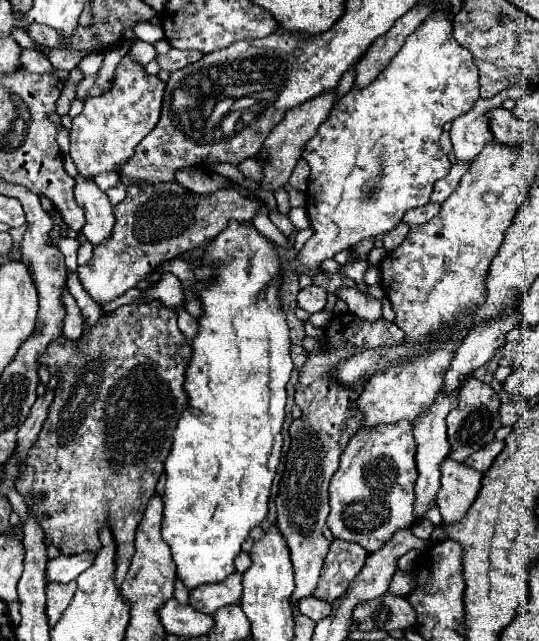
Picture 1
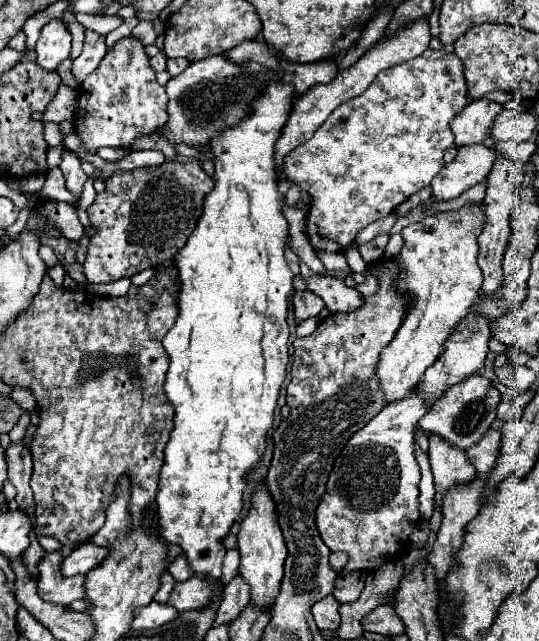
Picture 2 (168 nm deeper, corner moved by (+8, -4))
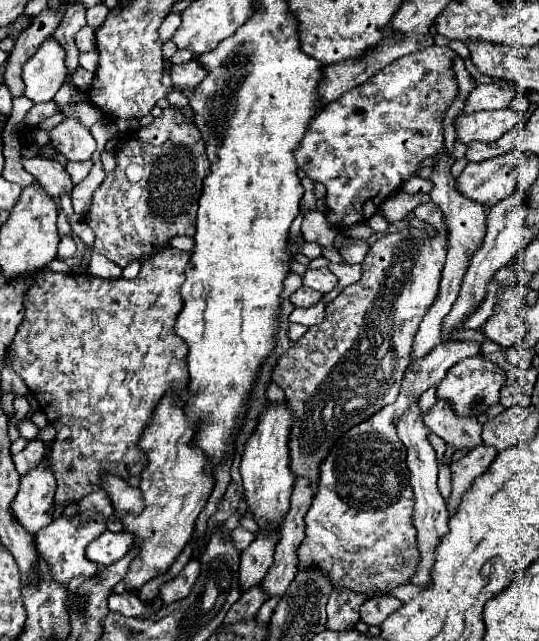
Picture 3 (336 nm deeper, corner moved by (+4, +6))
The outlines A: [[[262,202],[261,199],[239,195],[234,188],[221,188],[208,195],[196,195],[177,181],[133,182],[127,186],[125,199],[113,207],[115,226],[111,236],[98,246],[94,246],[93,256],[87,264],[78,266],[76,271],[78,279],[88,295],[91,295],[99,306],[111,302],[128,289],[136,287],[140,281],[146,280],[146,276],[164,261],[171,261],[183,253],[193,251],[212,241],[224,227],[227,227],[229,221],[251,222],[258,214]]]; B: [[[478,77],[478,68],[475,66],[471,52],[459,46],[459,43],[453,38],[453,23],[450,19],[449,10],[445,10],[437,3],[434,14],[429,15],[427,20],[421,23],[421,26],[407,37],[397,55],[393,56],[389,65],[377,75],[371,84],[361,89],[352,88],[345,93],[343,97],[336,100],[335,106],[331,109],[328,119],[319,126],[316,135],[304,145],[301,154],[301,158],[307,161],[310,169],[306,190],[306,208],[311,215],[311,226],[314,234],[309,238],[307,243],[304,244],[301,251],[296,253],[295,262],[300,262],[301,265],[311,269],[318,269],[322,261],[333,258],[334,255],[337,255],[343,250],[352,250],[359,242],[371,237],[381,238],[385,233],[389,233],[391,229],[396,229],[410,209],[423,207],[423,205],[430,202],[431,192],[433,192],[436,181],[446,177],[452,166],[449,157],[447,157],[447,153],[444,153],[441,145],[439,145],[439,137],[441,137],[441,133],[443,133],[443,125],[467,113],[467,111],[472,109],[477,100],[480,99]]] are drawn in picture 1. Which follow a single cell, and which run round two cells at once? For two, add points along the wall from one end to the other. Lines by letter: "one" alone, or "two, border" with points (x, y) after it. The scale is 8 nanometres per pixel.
A: one
B: one

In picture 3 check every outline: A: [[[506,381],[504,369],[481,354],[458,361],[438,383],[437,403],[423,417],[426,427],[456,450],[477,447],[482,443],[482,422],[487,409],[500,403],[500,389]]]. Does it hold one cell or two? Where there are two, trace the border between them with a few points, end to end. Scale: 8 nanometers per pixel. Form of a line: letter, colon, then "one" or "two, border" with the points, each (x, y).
A: two, border (437, 398), (445, 400), (461, 416), (476, 416), (482, 419)

